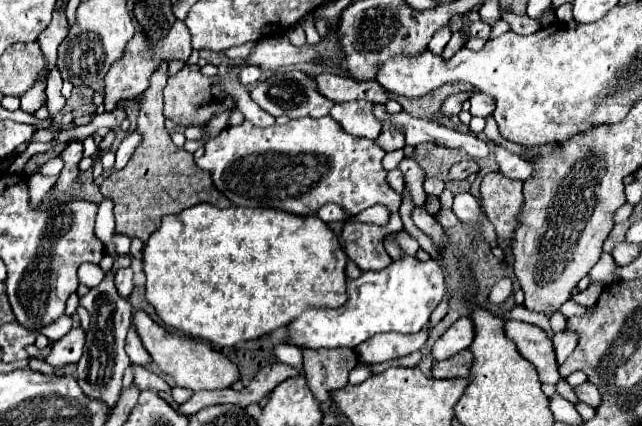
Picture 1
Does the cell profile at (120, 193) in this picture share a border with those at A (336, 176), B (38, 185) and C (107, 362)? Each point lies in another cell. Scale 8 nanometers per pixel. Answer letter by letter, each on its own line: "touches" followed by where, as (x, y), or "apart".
A: touches (213, 182)
B: apart
C: apart

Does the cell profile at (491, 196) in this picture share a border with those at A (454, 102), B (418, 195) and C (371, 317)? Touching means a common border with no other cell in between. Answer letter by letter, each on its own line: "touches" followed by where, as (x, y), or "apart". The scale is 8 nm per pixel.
A: apart
B: apart
C: apart

